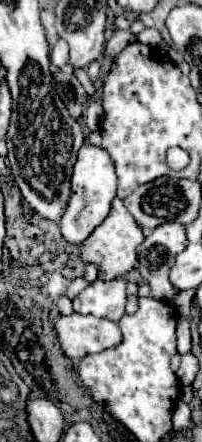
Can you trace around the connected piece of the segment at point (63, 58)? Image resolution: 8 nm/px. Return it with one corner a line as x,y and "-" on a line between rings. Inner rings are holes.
57,40
53,52
51,52
51,62
61,68
61,70
67,70
69,68
69,46
65,40

